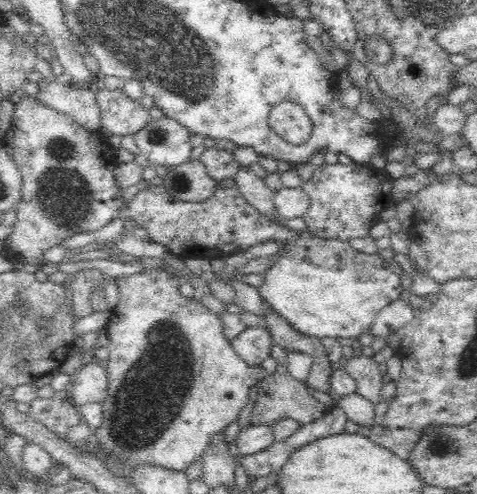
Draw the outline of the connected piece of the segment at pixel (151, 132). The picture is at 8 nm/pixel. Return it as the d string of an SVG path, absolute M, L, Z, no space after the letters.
M163 116L148 122L134 133L133 139L140 154L146 156L151 166L169 169L190 161L190 152L194 148L190 137L193 135L173 118Z

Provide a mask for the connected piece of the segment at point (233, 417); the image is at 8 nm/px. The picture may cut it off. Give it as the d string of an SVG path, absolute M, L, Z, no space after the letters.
M152 268L144 270L131 276L121 276L115 278L119 290L119 301L111 311L110 324L105 328L108 336L109 357L107 370L107 379L109 382L107 397L103 400L103 421L94 431L98 438L98 446L93 455L99 457L104 463L112 459L115 462L138 467L141 465L156 465L164 469L174 471L186 471L195 460L199 460L212 436L221 432L231 422L238 421L239 414L248 404L248 391L255 386L258 381L264 378L264 367L262 365L248 365L235 351L235 348L224 335L224 327L220 316L214 314L205 305L196 298L187 298L180 293L180 279L174 275L168 275L162 268Z

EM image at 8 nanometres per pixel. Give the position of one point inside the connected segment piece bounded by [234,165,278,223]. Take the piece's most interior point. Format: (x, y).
(254, 189)

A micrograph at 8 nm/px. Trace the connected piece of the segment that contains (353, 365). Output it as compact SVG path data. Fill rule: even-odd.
M361 355L351 357L344 367L356 383L356 393L372 404L383 402L382 385L385 378L378 371L378 363L373 357Z

